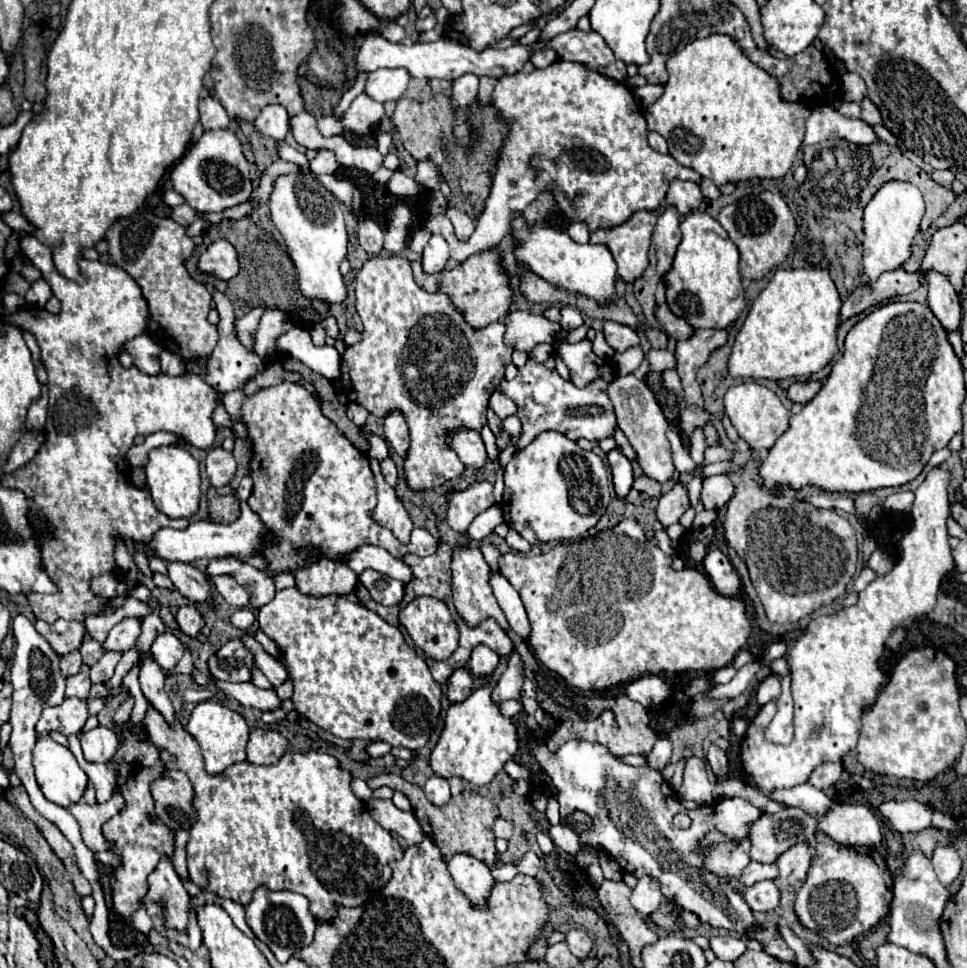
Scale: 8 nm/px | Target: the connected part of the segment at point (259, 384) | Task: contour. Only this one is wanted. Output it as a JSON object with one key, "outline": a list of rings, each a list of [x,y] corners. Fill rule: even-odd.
{"outline":[[[269,362],[269,364],[265,366],[265,370],[263,370],[261,374],[257,374],[257,376],[245,386],[245,394],[251,396],[251,394],[255,394],[259,388],[275,386],[275,384],[279,384],[279,382],[283,382],[283,380],[291,380],[291,382],[295,382],[295,384],[301,384],[301,386],[305,386],[315,398],[319,398],[319,394],[317,394],[317,390],[313,388],[311,382],[307,382],[307,380],[305,380],[301,374],[297,374],[297,372],[285,370],[279,362]]]}

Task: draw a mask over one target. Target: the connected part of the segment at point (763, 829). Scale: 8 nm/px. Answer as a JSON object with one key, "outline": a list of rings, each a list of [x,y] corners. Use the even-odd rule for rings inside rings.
{"outline":[[[787,808],[777,814],[763,814],[749,832],[751,858],[757,862],[775,862],[779,854],[791,846],[811,838],[817,832],[817,818],[799,810]]]}

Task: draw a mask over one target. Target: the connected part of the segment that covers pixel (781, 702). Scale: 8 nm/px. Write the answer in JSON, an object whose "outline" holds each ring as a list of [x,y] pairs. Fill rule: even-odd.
{"outline":[[[785,676],[781,678],[781,686],[783,692],[777,700],[777,714],[773,718],[773,722],[769,724],[765,736],[769,742],[775,744],[789,744],[793,738],[793,698],[791,698],[791,678]]]}

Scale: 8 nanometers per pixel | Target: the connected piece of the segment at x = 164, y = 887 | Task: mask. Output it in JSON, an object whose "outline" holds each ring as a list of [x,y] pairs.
{"outline":[[[169,856],[161,858],[159,866],[149,874],[147,884],[149,884],[149,892],[147,892],[145,900],[149,900],[149,902],[163,900],[165,908],[167,908],[167,914],[165,914],[167,926],[185,930],[191,896],[183,888],[183,882],[181,882],[179,874],[175,872]]]}

